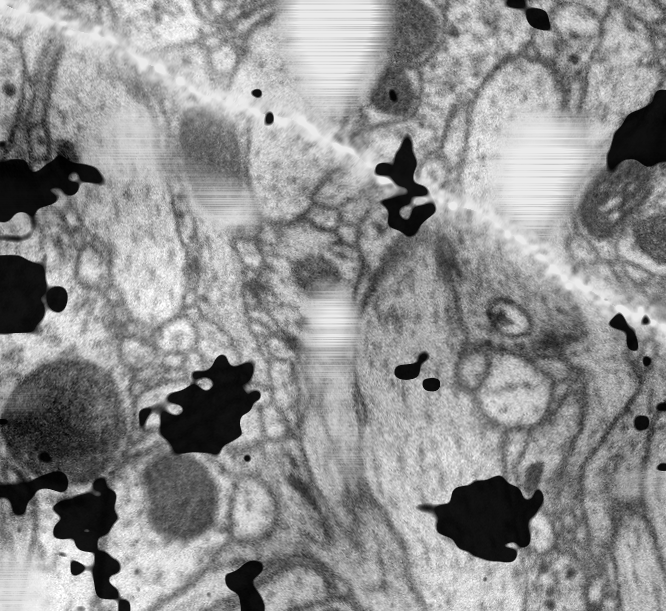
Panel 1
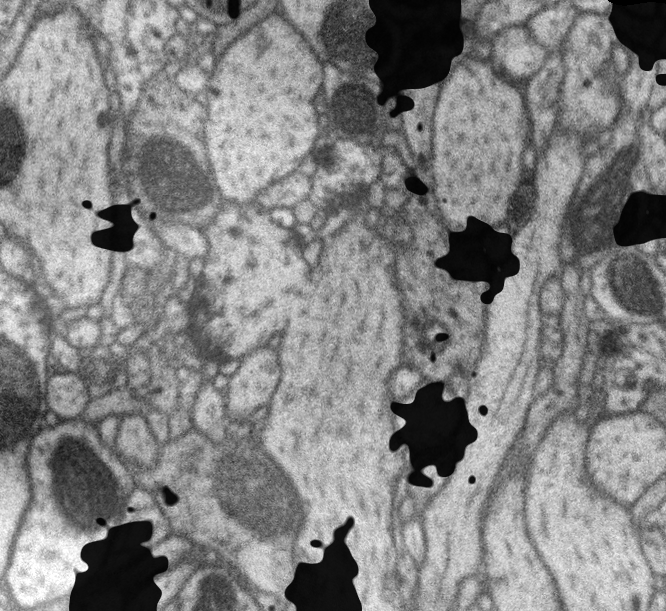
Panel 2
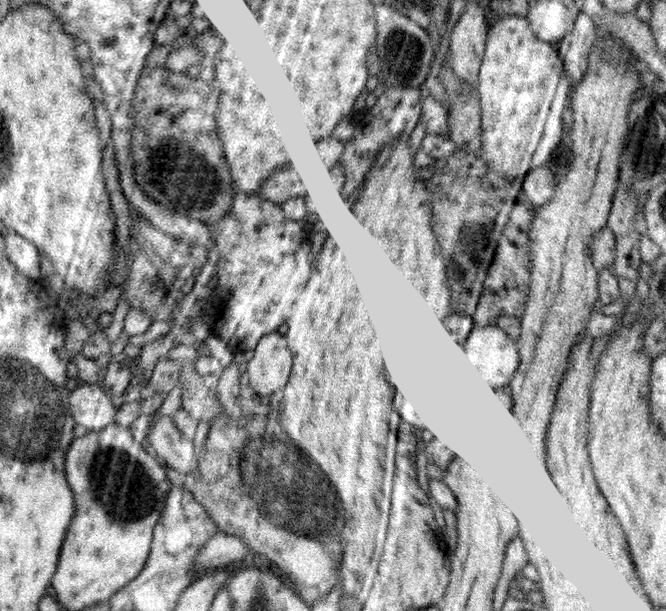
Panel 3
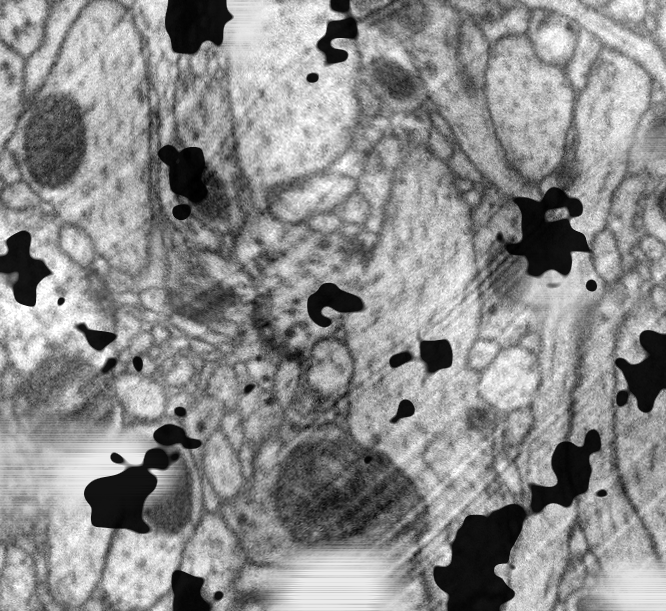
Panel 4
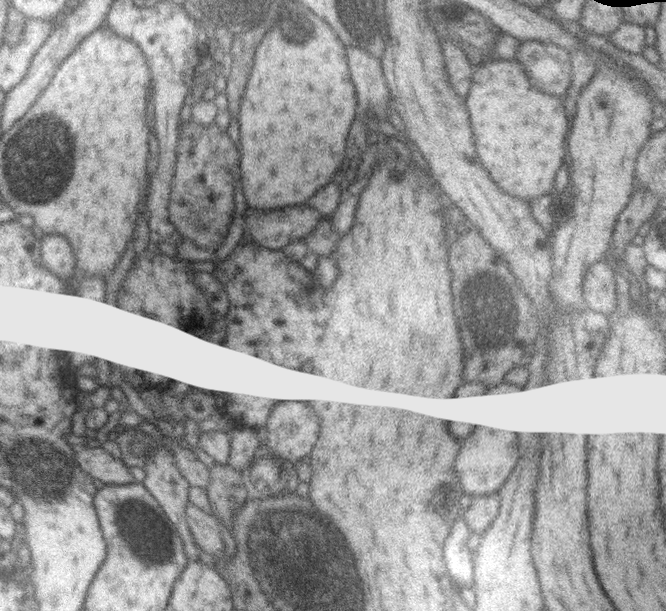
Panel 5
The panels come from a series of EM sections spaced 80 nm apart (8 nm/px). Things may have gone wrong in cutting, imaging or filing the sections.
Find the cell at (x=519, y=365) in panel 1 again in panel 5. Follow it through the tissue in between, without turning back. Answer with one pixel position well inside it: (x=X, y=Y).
(x=484, y=461)

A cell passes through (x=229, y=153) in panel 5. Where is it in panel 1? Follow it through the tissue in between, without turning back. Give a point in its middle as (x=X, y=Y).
(x=206, y=149)

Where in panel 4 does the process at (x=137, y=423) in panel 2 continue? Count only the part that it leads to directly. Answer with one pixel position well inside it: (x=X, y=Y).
(x=219, y=462)

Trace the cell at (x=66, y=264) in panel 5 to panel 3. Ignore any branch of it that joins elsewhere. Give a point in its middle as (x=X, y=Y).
(x=23, y=253)

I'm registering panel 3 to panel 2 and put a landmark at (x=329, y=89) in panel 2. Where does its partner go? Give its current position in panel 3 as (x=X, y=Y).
(x=381, y=37)

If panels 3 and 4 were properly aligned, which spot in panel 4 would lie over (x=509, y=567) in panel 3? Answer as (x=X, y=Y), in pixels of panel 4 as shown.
(x=568, y=556)

